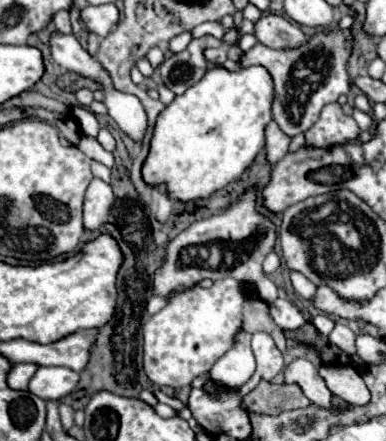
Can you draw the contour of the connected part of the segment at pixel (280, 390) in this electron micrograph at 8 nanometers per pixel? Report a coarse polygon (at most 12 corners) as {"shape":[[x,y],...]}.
{"shape":[[259,382],[243,402],[281,414],[311,402],[295,384]]}

